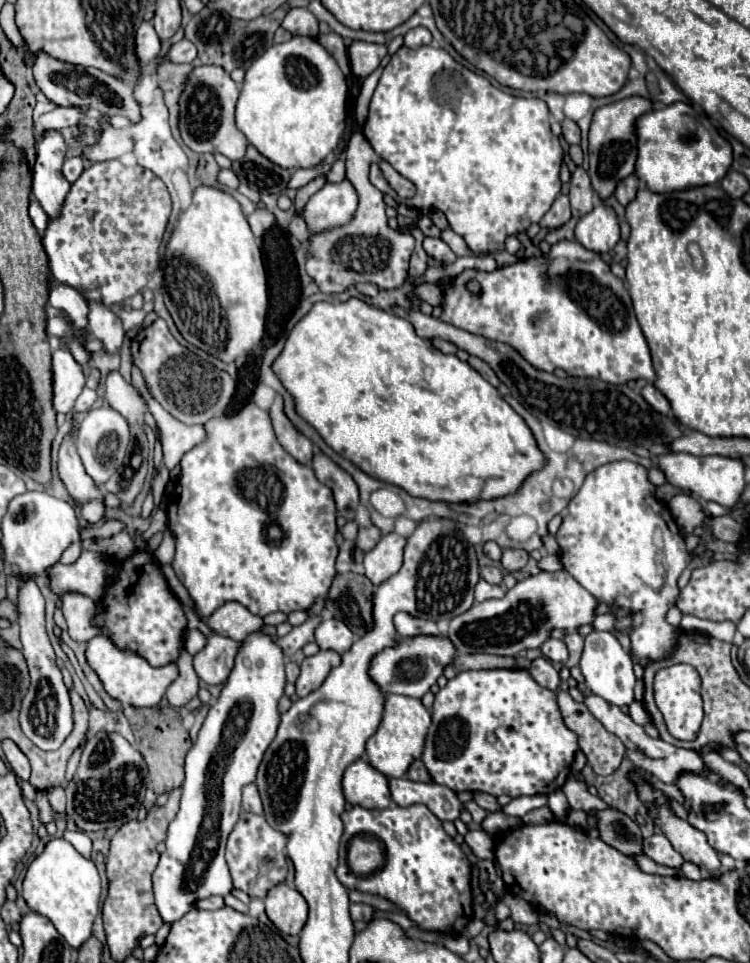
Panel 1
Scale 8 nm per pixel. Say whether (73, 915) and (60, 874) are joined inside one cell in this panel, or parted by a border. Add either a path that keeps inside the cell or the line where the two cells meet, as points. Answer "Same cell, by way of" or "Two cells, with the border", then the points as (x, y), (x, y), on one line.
Same cell, by way of (68, 895)

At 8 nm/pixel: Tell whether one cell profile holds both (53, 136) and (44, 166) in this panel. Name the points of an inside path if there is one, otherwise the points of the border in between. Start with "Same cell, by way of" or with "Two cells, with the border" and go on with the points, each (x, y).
Same cell, by way of (47, 159)

